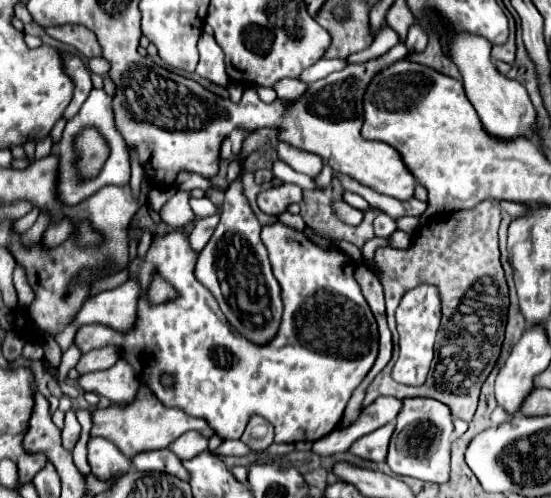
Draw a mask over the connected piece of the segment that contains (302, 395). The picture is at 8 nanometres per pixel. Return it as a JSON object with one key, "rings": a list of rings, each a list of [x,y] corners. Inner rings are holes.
{"rings":[[[282,223],[262,227],[262,241],[270,253],[272,271],[282,287],[284,303],[280,331],[276,339],[268,345],[258,347],[254,343],[248,343],[226,321],[214,295],[194,275],[198,253],[188,245],[188,235],[182,231],[154,235],[148,253],[144,257],[136,257],[130,263],[128,277],[138,281],[140,285],[138,317],[134,327],[122,333],[98,323],[82,325],[76,331],[74,345],[82,353],[106,345],[118,347],[120,357],[130,363],[136,377],[150,387],[150,391],[158,397],[162,405],[182,407],[188,415],[208,421],[208,425],[216,431],[220,439],[240,439],[250,415],[256,413],[274,425],[276,443],[318,441],[320,437],[332,433],[340,425],[344,409],[354,389],[372,369],[378,355],[378,325],[354,279],[356,265],[346,253],[324,251],[318,245],[314,245],[314,241],[310,241],[304,233],[294,231]],[[154,275],[162,277],[174,287],[176,299],[158,305],[148,301],[148,289],[152,285]],[[162,373],[172,373],[176,377],[176,385],[172,389],[164,389],[160,385]]]}

